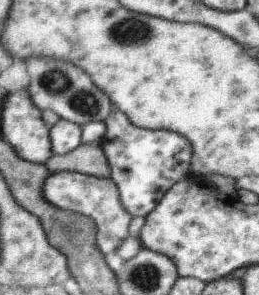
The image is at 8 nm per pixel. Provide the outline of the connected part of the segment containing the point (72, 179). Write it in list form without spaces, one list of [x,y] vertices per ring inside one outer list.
[[[70,171],[55,172],[44,181],[43,193],[44,199],[53,207],[72,211],[79,218],[90,217],[94,221],[96,245],[102,251],[104,258],[110,253],[117,253],[122,241],[128,237],[132,228],[130,226],[130,221],[133,221],[132,215],[126,211],[125,205],[122,204],[118,187],[111,178],[98,179],[92,175]]]

